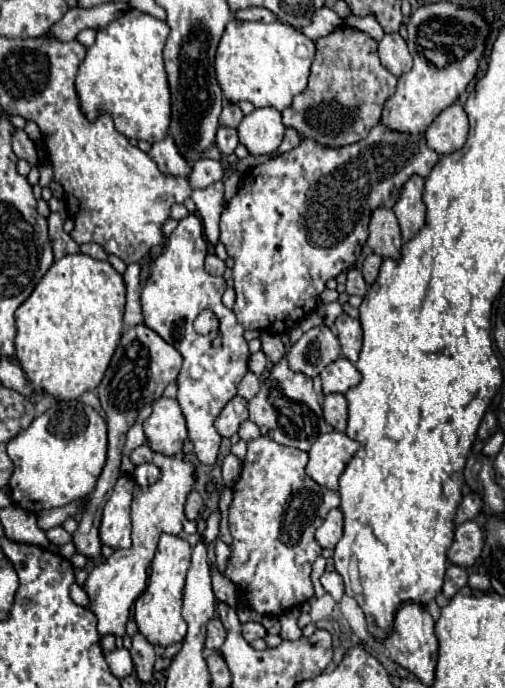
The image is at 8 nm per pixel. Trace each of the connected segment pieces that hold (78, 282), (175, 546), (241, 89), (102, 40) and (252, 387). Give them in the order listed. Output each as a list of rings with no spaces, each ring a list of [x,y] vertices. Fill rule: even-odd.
[[[76,253],[56,259],[48,273],[34,287],[32,295],[16,309],[16,359],[24,369],[28,381],[42,389],[44,393],[54,395],[56,399],[80,399],[86,391],[92,391],[100,385],[104,371],[114,355],[116,343],[122,335],[122,315],[126,303],[126,285],[122,275],[106,261],[92,259],[90,255]]]
[[[162,533],[156,555],[150,565],[150,581],[144,593],[134,603],[134,621],[138,631],[152,643],[168,647],[172,643],[180,643],[186,635],[186,621],[182,617],[182,591],[186,583],[186,573],[190,569],[192,547],[186,539],[178,535]]]
[[[232,19],[216,51],[216,77],[226,99],[250,101],[254,107],[276,107],[282,111],[292,97],[304,91],[312,65],[312,39],[282,23],[260,23]]]
[[[128,9],[98,31],[76,75],[76,93],[88,121],[110,115],[122,135],[148,143],[156,143],[168,135],[168,79],[162,61],[168,33],[164,21],[136,9]]]
[[[248,371],[248,373],[244,375],[244,379],[240,381],[240,385],[238,385],[238,395],[244,397],[244,399],[252,399],[252,397],[258,393],[258,389],[260,389],[258,377]]]

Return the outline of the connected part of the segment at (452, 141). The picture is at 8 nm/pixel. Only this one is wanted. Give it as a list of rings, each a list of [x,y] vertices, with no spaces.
[[[460,103],[446,107],[426,129],[426,143],[438,155],[448,155],[460,149],[468,137],[468,117]]]

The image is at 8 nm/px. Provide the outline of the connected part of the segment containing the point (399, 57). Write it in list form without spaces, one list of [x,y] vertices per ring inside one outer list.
[[[386,33],[378,45],[378,51],[382,65],[396,77],[412,69],[413,58],[408,53],[406,41],[400,37],[400,33]]]

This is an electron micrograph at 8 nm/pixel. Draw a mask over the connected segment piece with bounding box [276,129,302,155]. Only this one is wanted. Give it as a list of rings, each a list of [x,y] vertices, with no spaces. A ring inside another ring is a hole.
[[[286,129],[286,135],[284,135],[284,139],[282,139],[282,143],[280,143],[280,147],[276,149],[276,155],[282,155],[284,151],[290,151],[290,149],[294,149],[294,147],[298,147],[300,145],[300,135],[296,135],[296,131],[292,131],[292,129]]]

